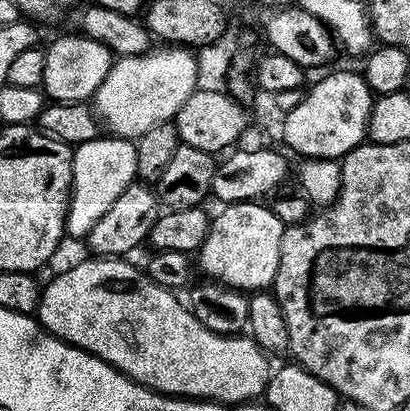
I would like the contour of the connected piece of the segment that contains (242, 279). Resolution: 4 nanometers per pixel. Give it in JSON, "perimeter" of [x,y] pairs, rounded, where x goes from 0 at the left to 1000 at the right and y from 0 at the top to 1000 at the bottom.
{"perimeter":[[[637,489],[561,494],[517,526],[510,564],[476,630],[512,681],[590,713],[624,713],[654,701],[680,655],[698,545],[680,538],[663,501]]]}

